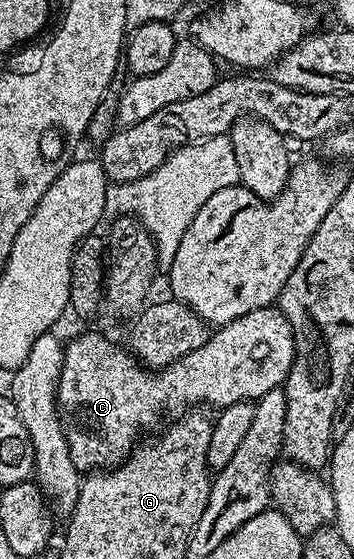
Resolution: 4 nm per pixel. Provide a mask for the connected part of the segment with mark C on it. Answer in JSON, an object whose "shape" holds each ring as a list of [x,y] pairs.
{"shape":[[[273,306],[247,312],[247,316],[239,316],[239,320],[216,327],[203,348],[187,352],[187,356],[164,368],[146,368],[128,349],[120,350],[111,339],[101,334],[81,334],[65,346],[61,375],[57,381],[57,411],[61,413],[71,460],[81,472],[100,472],[119,466],[133,453],[142,437],[140,434],[151,429],[164,416],[165,409],[177,410],[188,402],[193,408],[200,407],[197,406],[200,402],[210,402],[216,408],[236,402],[253,402],[267,392],[284,387],[294,357],[291,324],[281,315],[280,309]]]}

